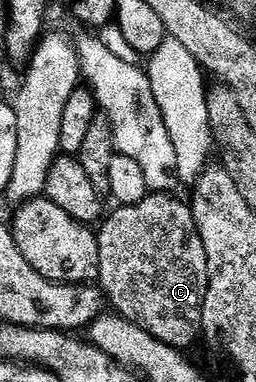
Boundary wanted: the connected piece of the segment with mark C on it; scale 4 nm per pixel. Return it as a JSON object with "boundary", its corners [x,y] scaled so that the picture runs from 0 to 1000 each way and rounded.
{"boundary":[[[586,503],[543,534],[508,539],[457,539],[441,552],[391,584],[375,605],[379,636],[387,639],[387,746],[418,783],[422,798],[438,804],[473,830],[492,832],[504,843],[523,843],[531,853],[551,853],[578,864],[590,880],[605,880],[637,901],[727,911],[773,882],[789,882],[793,866],[785,840],[793,838],[793,796],[809,775],[816,751],[816,704],[809,702],[809,649],[793,649],[793,618],[777,618],[777,597],[762,586],[750,537],[734,526],[703,529],[691,513],[676,508],[605,508]]]}

